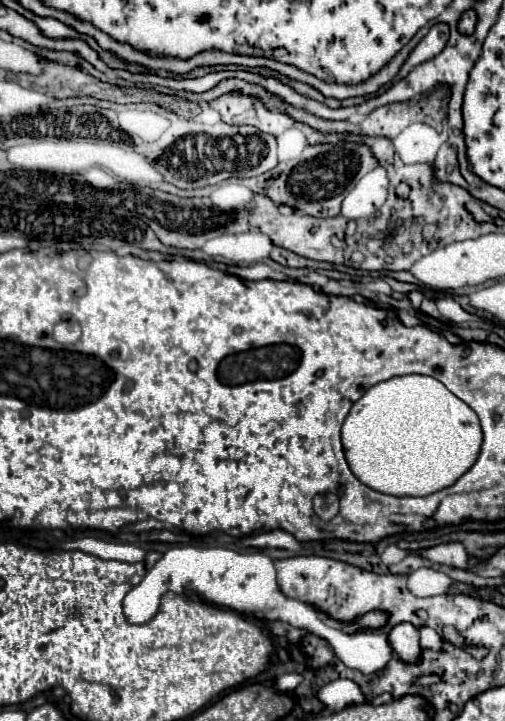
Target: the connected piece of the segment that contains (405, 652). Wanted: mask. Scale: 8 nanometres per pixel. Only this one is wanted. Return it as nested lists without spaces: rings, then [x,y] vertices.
[[[396,624],[390,634],[388,642],[392,644],[392,650],[404,660],[404,662],[418,662],[420,658],[420,644],[418,644],[418,628],[412,624]]]

